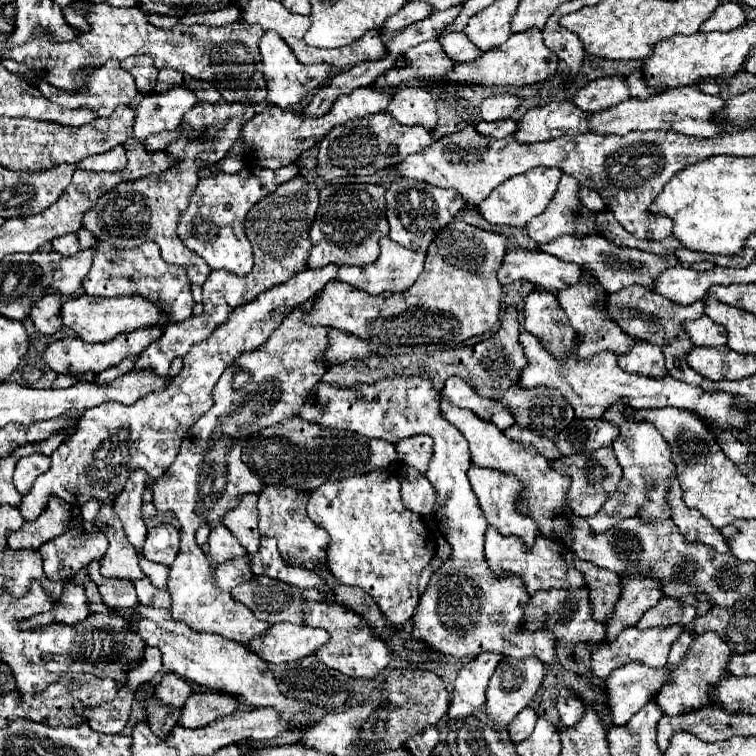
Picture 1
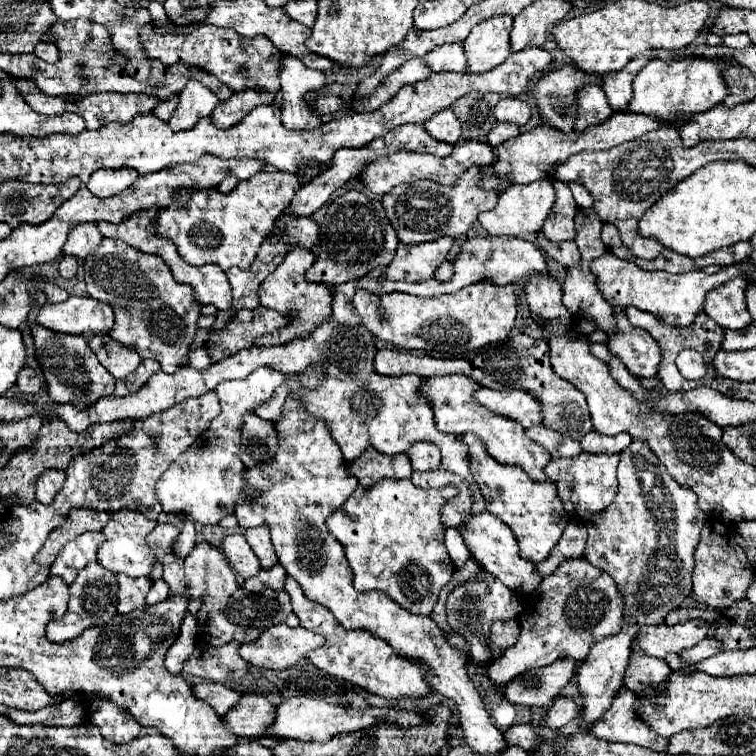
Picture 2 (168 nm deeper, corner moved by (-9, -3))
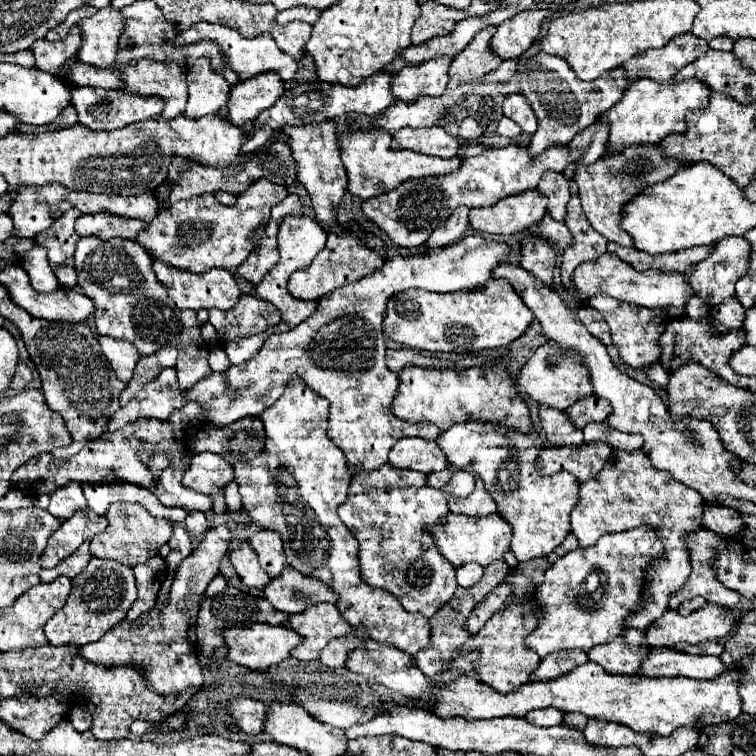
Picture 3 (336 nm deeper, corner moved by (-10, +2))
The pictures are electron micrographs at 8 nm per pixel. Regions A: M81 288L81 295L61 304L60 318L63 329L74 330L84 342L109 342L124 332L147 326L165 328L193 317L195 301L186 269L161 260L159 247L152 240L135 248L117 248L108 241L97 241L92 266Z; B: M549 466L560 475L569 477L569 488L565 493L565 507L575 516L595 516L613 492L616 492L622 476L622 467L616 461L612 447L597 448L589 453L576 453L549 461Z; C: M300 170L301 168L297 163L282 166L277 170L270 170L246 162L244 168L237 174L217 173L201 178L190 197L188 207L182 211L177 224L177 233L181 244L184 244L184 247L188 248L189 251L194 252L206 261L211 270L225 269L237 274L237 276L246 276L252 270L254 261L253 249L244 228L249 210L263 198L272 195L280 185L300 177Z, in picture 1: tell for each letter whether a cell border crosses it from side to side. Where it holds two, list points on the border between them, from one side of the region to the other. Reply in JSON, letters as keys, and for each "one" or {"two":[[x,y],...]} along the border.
{"A":{"two":[[83,293],[93,296],[139,295],[164,313],[167,319],[159,325]]},"B":"one","C":"one"}

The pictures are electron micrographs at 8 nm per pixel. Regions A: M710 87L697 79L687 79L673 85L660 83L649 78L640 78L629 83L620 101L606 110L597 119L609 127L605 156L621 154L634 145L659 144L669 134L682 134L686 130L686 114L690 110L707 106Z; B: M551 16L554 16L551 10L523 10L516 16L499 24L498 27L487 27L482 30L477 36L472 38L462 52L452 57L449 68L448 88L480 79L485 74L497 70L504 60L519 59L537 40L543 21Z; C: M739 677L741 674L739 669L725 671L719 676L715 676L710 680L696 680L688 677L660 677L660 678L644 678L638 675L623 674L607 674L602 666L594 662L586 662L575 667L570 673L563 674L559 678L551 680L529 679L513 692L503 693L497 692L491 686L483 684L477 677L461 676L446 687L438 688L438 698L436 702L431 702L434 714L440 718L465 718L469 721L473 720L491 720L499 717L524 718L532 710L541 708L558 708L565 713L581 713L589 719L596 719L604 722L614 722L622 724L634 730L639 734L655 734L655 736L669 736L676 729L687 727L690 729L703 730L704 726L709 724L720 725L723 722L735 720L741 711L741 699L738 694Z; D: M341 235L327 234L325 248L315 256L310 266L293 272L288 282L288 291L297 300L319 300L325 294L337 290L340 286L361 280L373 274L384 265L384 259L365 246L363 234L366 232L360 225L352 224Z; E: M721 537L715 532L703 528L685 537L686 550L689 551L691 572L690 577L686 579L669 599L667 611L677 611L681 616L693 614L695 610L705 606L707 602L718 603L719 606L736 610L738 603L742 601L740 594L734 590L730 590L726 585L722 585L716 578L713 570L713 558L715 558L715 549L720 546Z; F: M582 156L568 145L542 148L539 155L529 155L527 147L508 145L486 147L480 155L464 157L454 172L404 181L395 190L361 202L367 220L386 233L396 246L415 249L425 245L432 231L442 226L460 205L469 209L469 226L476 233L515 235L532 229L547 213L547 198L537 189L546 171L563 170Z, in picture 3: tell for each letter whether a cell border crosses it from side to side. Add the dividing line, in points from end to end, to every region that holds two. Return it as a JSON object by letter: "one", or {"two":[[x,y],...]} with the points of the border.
{"A":"one","B":{"two":[[496,27],[491,35],[488,46],[502,60]]},"C":"one","D":"one","E":{"two":[[707,601],[700,596],[686,599],[677,610]]},"F":{"two":[[536,189],[528,189],[515,195],[503,197],[489,206],[471,207],[469,209]]}}

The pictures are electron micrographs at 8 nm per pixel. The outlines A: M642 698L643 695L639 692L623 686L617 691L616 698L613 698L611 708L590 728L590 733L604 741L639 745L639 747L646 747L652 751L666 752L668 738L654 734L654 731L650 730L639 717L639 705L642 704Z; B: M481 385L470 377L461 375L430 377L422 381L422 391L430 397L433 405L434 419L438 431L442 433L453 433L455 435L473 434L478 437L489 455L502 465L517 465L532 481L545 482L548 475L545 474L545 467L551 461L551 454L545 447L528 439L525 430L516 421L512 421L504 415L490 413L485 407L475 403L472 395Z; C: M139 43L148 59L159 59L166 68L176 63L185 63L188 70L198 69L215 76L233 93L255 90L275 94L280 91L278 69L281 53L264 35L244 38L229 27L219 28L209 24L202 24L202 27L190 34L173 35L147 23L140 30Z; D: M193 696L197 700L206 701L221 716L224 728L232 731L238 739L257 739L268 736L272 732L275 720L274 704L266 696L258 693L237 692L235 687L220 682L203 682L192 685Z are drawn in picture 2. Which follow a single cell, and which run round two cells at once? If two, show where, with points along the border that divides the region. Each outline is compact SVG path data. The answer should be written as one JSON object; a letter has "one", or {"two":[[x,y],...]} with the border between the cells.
{"A":"one","B":"one","C":"one","D":{"two":[[242,692],[237,701],[221,717]]}}

